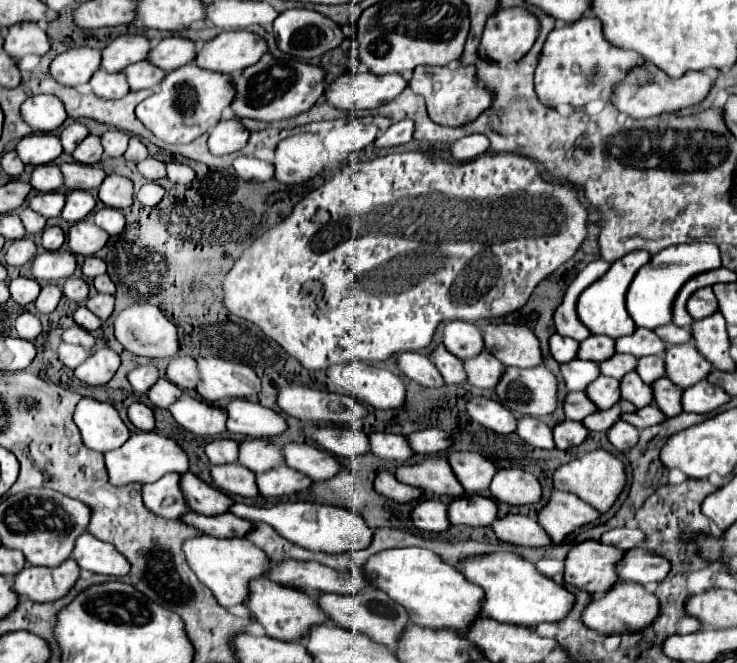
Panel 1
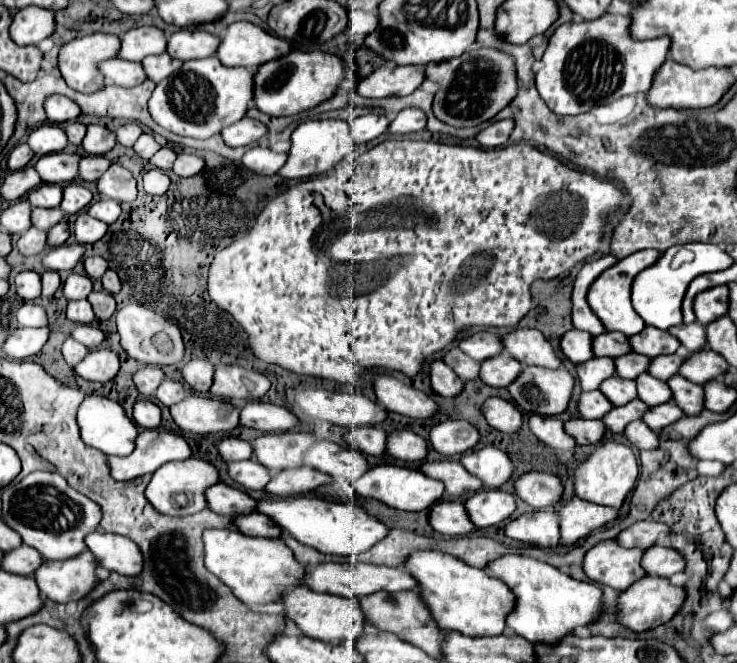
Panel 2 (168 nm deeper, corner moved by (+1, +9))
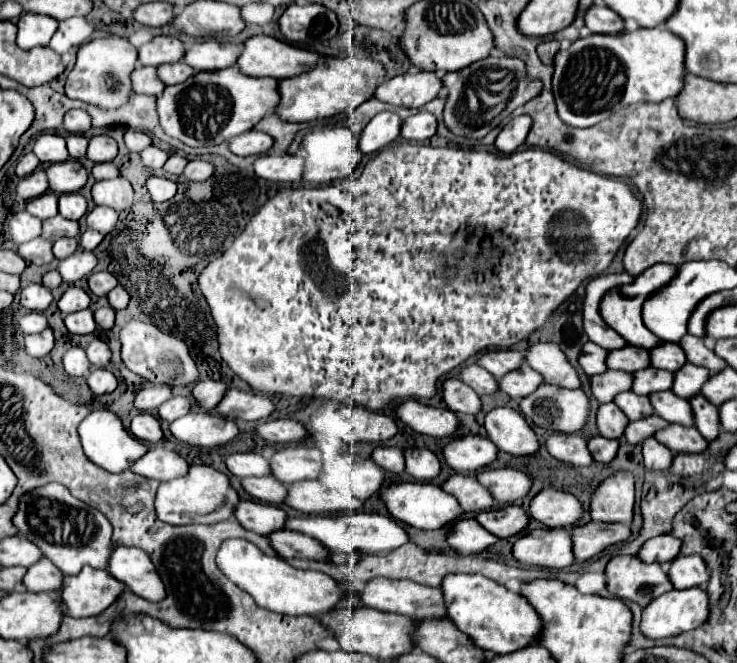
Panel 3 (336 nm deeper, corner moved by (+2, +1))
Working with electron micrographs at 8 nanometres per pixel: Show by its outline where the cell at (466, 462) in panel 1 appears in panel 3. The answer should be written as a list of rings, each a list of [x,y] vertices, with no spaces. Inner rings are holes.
[[[515,468],[483,470],[477,472],[477,480],[491,492],[497,504],[513,504],[519,498],[525,498],[531,490],[531,478]]]

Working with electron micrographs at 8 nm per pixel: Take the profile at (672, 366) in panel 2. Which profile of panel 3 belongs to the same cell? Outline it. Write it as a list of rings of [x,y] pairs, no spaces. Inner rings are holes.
[[[685,364],[679,372],[675,372],[675,382],[673,382],[673,392],[685,400],[691,400],[693,396],[701,394],[703,384],[709,380],[709,370],[693,364]]]

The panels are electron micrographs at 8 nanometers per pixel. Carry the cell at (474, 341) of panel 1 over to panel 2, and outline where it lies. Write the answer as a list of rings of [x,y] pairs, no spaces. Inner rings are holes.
[[[472,332],[472,334],[464,336],[458,342],[458,348],[464,354],[468,354],[470,358],[474,358],[476,362],[482,362],[482,360],[492,358],[498,352],[502,352],[500,340],[494,334],[490,334],[490,332]]]

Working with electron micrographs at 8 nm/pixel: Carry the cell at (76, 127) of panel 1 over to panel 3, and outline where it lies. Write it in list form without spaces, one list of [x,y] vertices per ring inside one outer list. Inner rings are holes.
[[[69,134],[67,136],[67,150],[69,150],[69,156],[71,158],[83,158],[87,154],[87,144],[89,140],[81,134]]]

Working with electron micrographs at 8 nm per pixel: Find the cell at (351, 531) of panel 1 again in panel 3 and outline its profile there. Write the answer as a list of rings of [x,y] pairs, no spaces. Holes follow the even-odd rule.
[[[353,512],[353,514],[335,514],[335,516],[291,516],[285,524],[285,528],[313,536],[319,540],[325,548],[329,548],[333,554],[343,552],[361,552],[361,554],[379,554],[389,552],[405,542],[409,542],[407,532],[391,518],[381,514],[365,514],[365,512]]]

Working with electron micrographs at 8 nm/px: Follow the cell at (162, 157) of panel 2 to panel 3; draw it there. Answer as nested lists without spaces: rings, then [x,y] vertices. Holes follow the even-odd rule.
[[[171,154],[169,156],[169,160],[165,162],[165,166],[163,166],[163,170],[167,172],[167,174],[173,174],[173,176],[181,176],[183,174],[183,170],[185,170],[185,166],[187,166],[187,158],[183,158],[183,156],[177,156],[177,154]]]

